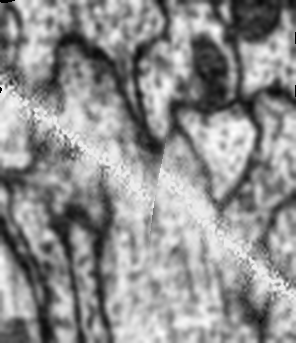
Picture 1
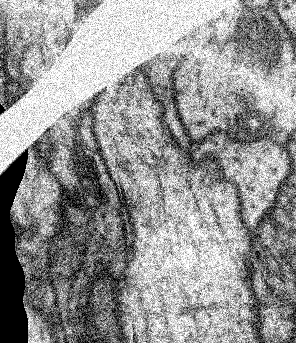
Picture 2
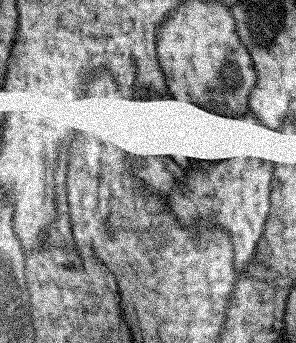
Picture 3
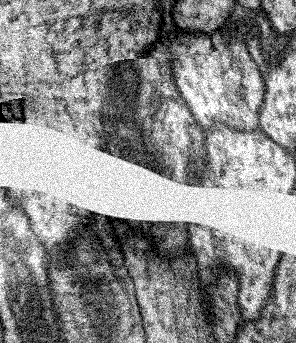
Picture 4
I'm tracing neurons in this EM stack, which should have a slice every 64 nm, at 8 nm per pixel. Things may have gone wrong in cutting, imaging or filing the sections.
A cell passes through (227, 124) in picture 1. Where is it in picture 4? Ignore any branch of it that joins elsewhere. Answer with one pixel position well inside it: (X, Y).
(251, 175)

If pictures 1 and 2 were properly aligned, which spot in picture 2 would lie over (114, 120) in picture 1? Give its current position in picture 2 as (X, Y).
(143, 106)

